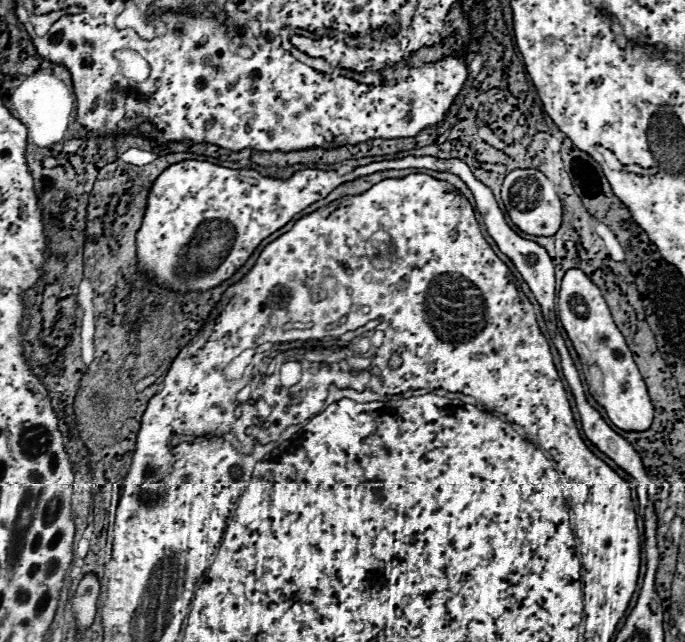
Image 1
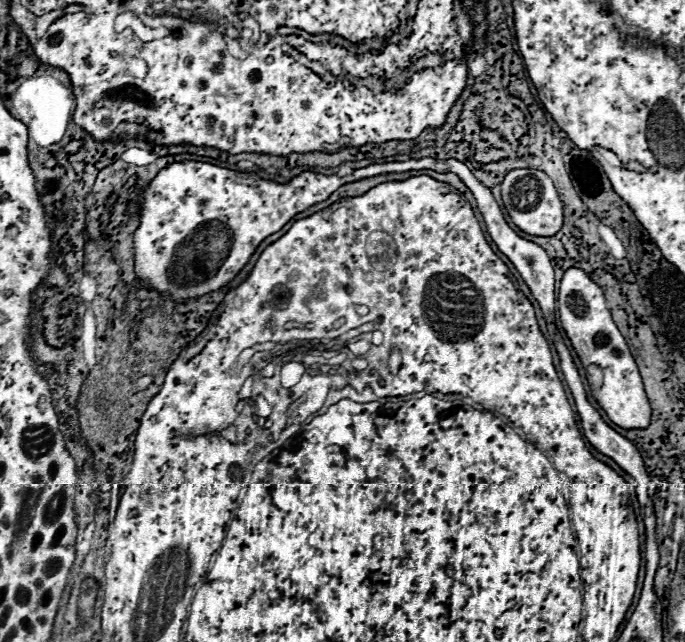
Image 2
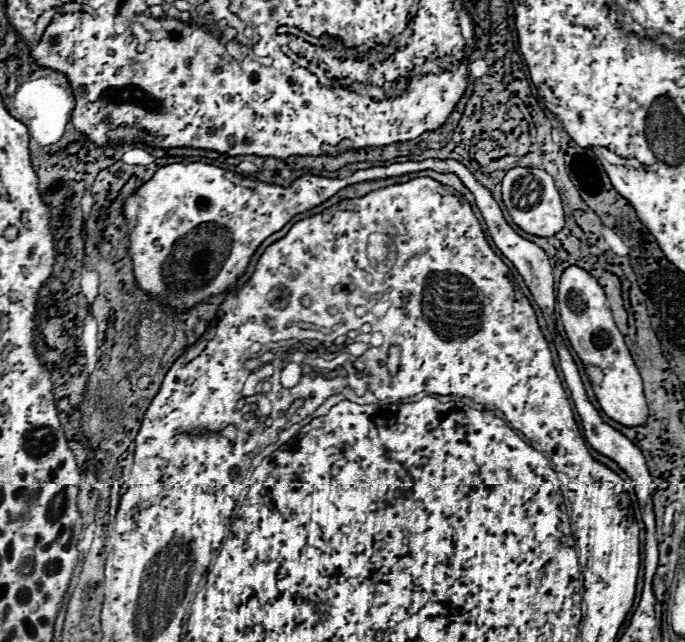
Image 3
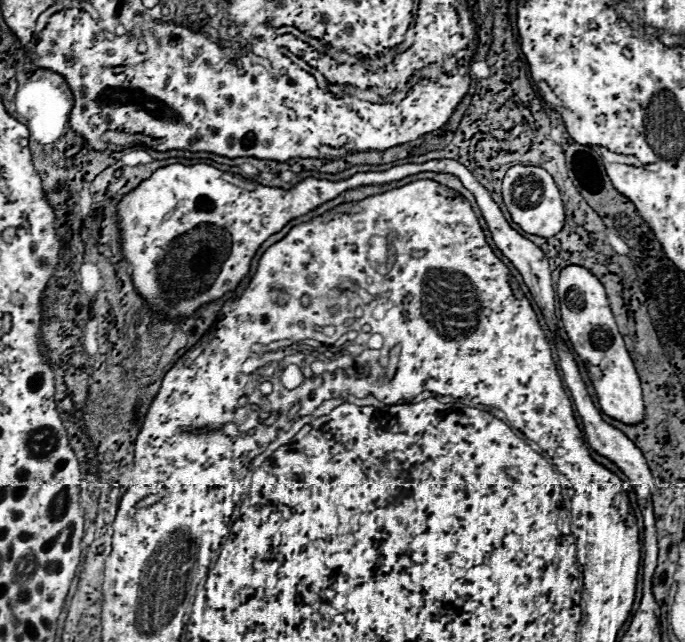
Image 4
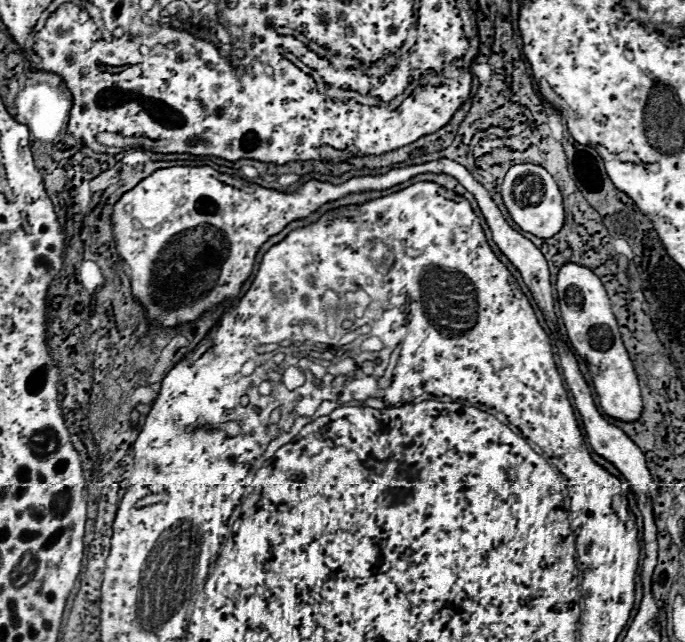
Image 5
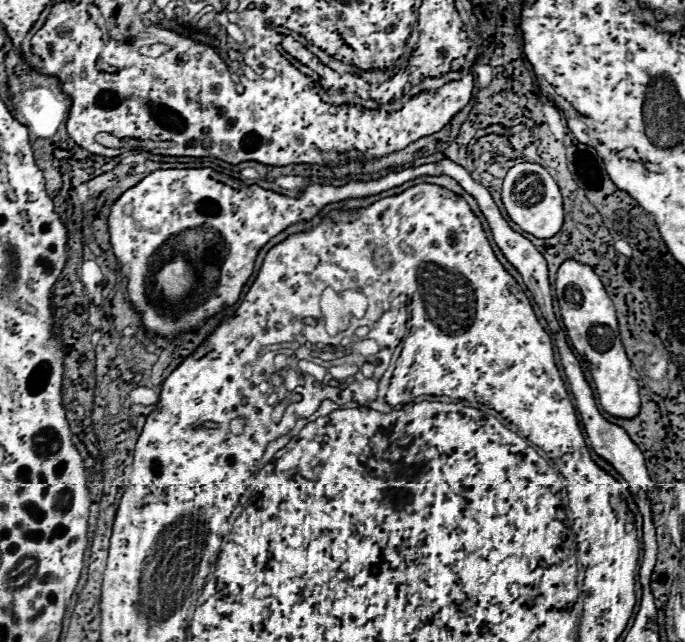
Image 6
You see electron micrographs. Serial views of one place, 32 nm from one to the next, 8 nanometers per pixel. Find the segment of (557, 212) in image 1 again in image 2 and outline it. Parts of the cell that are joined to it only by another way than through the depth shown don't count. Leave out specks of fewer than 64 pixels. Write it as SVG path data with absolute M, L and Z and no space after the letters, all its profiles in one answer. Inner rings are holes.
M532 168L510 170L502 182L502 202L512 218L512 222L526 234L532 236L554 236L562 228L562 202L552 180Z

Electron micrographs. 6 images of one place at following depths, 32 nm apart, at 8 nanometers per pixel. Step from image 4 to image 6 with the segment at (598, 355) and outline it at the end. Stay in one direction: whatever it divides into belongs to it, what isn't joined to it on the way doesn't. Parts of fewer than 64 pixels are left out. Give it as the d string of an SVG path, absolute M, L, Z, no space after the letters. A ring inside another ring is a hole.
M566 260L556 274L556 296L562 320L566 320L566 330L572 340L572 346L592 366L592 378L602 408L616 418L636 418L640 412L640 388L630 374L632 364L620 342L616 312L600 278L590 266L580 264L576 260Z

